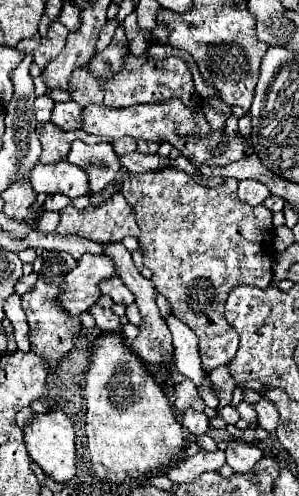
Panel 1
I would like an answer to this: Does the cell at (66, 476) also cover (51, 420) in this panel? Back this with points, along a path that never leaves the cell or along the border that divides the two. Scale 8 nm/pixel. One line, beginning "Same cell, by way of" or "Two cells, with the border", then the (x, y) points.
Same cell, by way of (65, 475), (51, 449)

